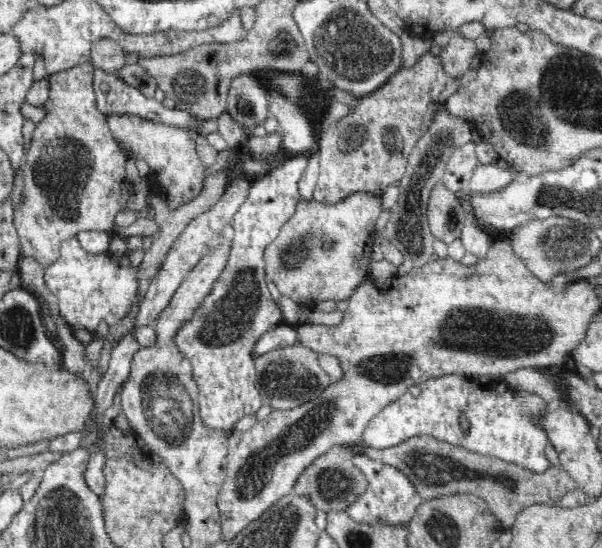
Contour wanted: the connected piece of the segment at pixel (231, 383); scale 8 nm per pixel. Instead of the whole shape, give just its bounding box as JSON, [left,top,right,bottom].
[175,155,307,432]

